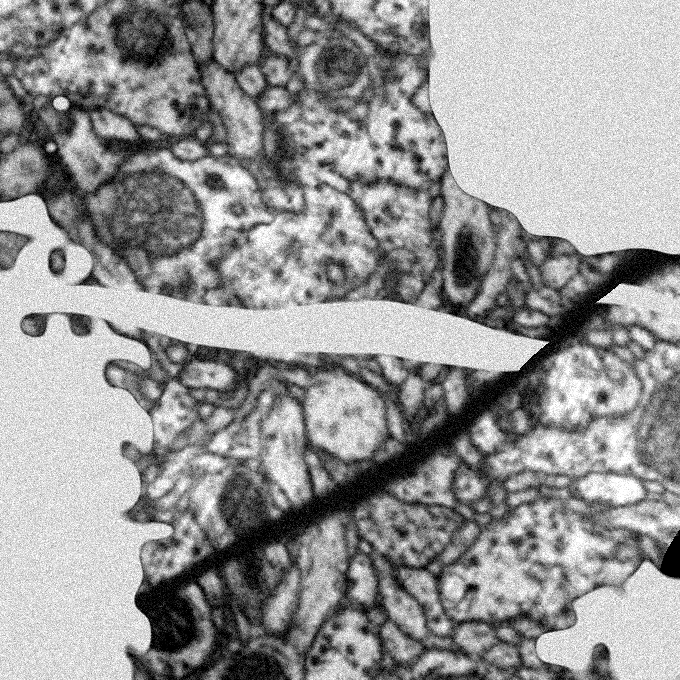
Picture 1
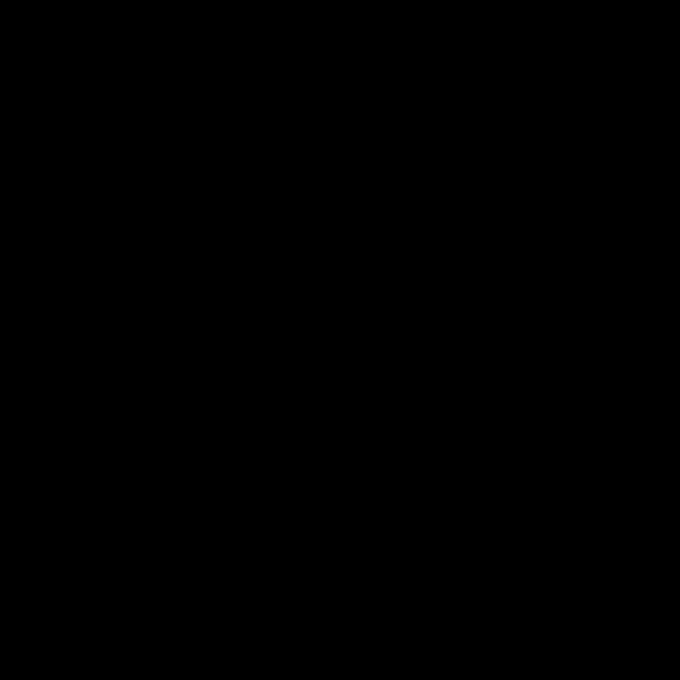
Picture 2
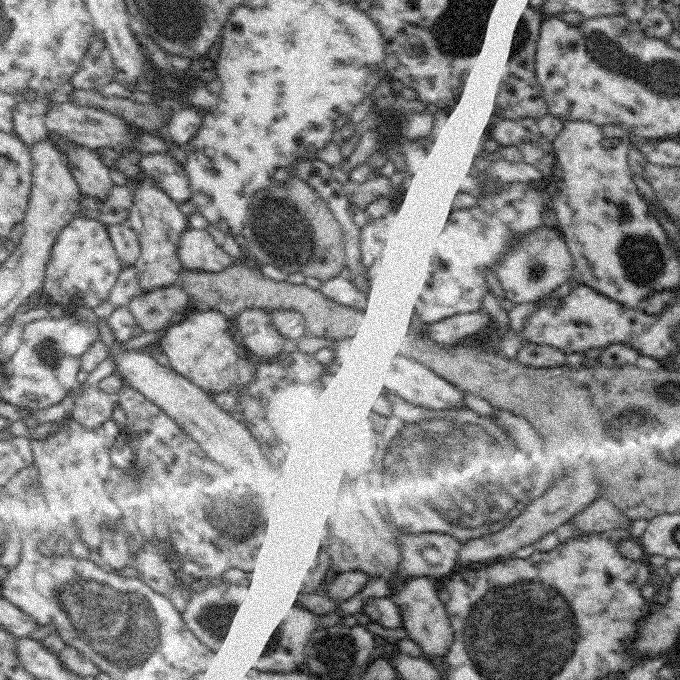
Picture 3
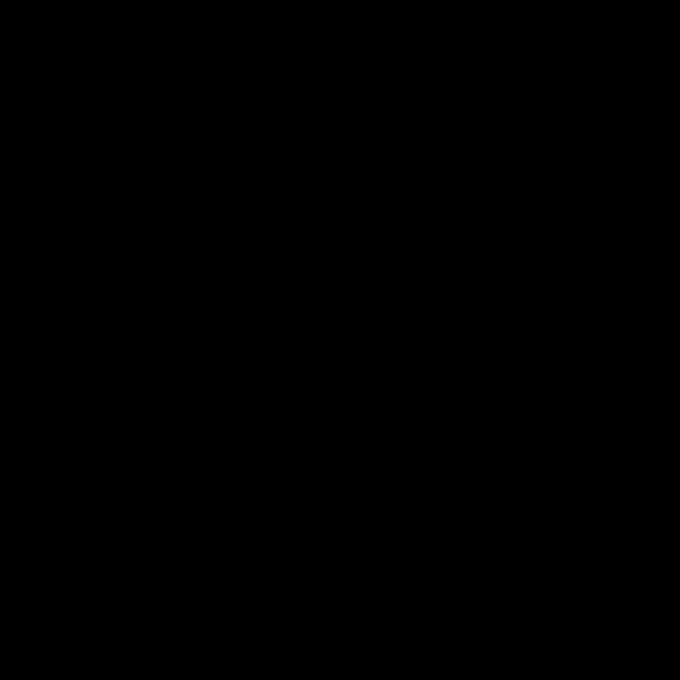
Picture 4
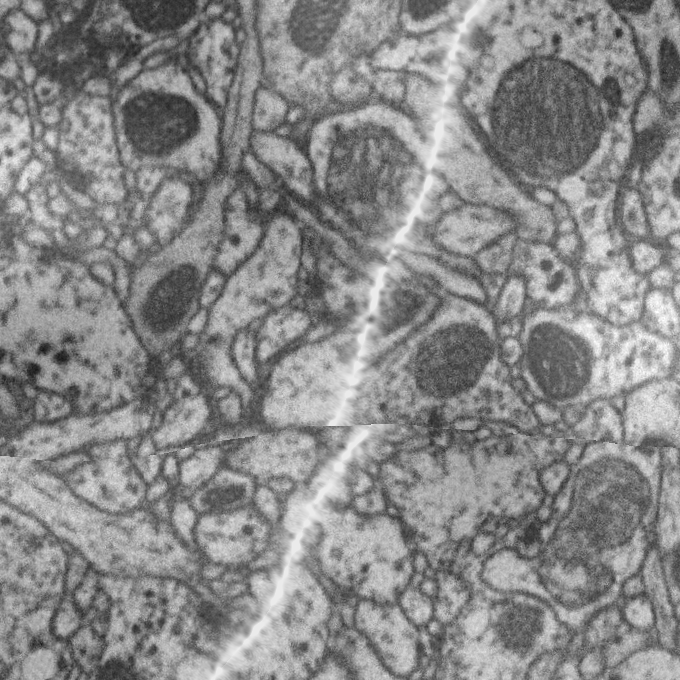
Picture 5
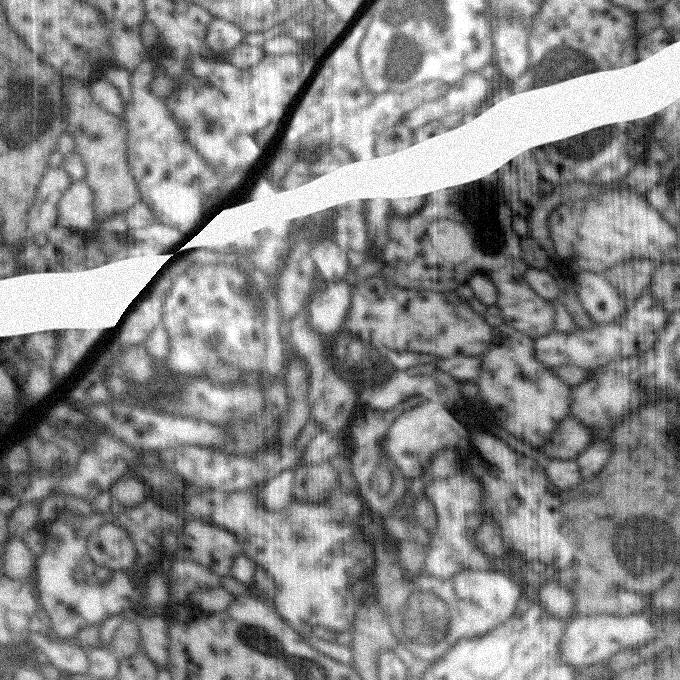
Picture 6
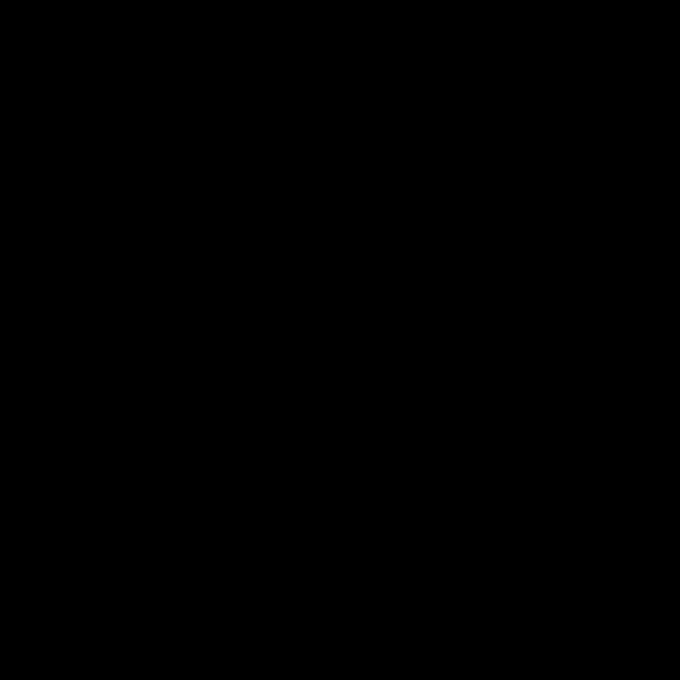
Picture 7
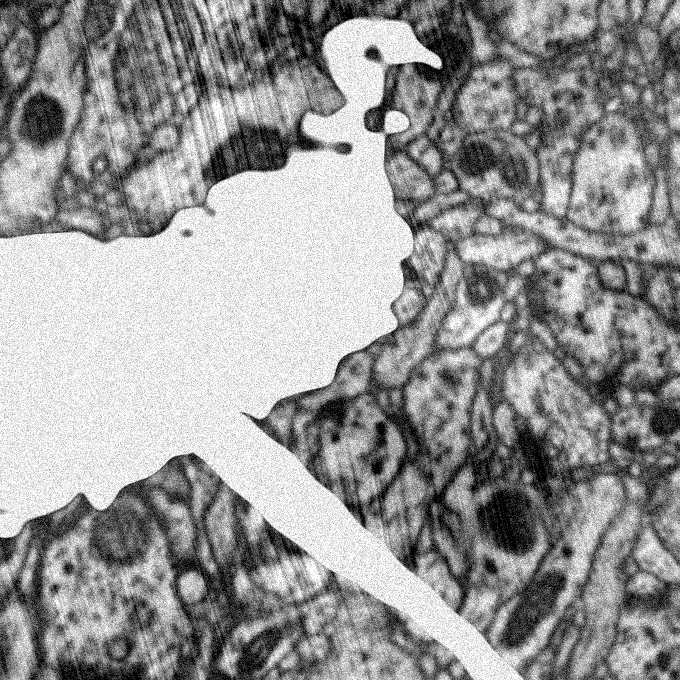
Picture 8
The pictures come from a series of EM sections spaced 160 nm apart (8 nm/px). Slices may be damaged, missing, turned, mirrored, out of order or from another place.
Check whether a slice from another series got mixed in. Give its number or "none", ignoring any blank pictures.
6

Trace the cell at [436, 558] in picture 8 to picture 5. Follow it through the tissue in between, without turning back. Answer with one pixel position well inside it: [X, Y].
[211, 51]

